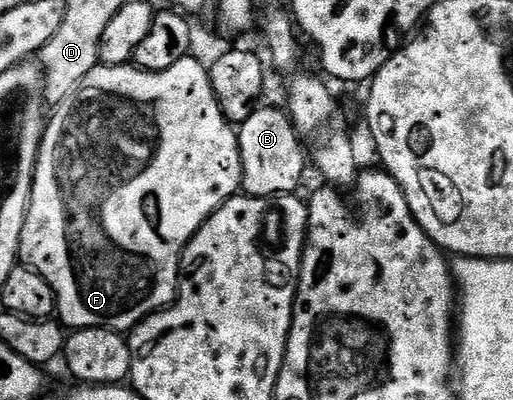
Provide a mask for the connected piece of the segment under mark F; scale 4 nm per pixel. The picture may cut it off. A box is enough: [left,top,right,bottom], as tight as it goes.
[18,55,242,334]

